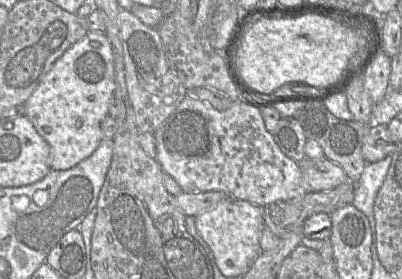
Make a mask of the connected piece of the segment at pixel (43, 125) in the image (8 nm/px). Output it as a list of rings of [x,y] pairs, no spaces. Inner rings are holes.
[[[89,32],[84,38],[71,46],[64,54],[53,64],[52,68],[42,79],[36,90],[32,93],[30,98],[24,103],[25,116],[33,124],[39,135],[47,142],[50,147],[50,167],[51,170],[68,170],[75,167],[84,159],[88,158],[99,146],[103,139],[102,124],[105,117],[109,115],[110,102],[115,95],[115,68],[112,47],[106,33]]]

